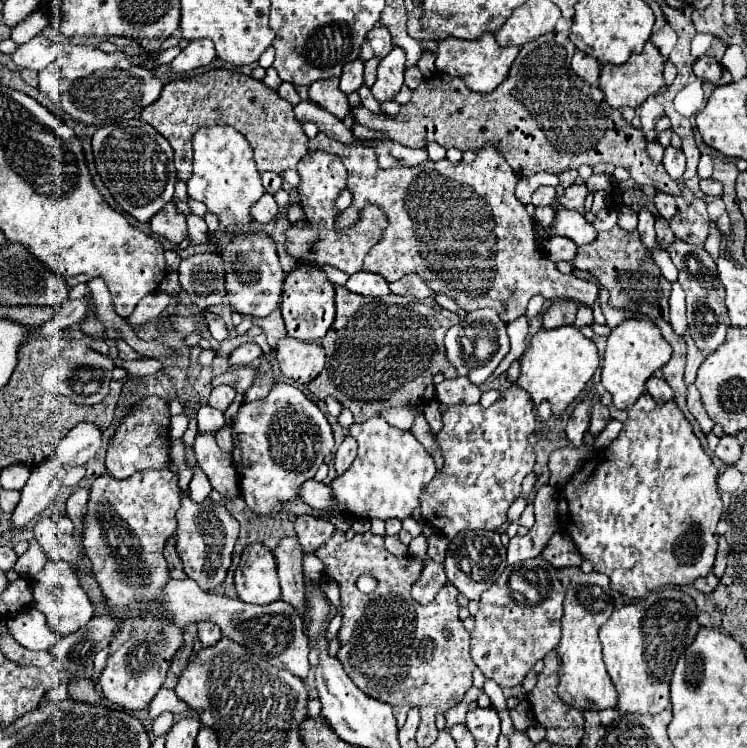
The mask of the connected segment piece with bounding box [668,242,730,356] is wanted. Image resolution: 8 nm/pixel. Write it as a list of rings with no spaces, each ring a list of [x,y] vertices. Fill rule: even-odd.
[[[674,242],[674,246],[668,248],[668,254],[680,272],[678,282],[686,292],[686,316],[688,316],[690,336],[696,342],[698,350],[708,356],[724,342],[726,330],[730,326],[730,318],[726,314],[726,304],[724,304],[726,292],[722,290],[716,262],[702,246],[692,246],[686,242]]]

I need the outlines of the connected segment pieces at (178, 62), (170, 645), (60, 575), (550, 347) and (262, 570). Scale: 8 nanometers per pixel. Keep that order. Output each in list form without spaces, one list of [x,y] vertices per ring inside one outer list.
[[[196,40],[190,42],[174,60],[172,60],[172,72],[184,74],[200,66],[208,66],[216,58],[214,44],[210,40]]]
[[[150,618],[124,622],[124,628],[110,644],[108,666],[100,676],[100,688],[104,696],[110,702],[132,712],[148,708],[150,700],[156,696],[166,678],[172,656],[180,646],[182,646],[182,630],[170,622]]]
[[[46,560],[40,574],[32,580],[32,596],[34,596],[34,608],[46,616],[48,626],[58,638],[76,632],[94,614],[94,606],[86,596],[86,592],[80,588],[76,574],[70,570],[70,566],[66,566],[66,562],[60,560],[58,562]]]
[[[562,326],[554,330],[542,328],[532,336],[528,350],[520,358],[522,374],[516,380],[516,384],[530,394],[536,406],[544,400],[550,402],[552,414],[560,418],[564,410],[576,398],[580,398],[582,392],[588,388],[588,382],[592,380],[598,366],[600,366],[600,358],[594,342],[584,338],[576,326]]]
[[[254,542],[242,552],[242,562],[236,568],[236,592],[242,602],[270,604],[280,600],[280,584],[276,560],[264,542]]]

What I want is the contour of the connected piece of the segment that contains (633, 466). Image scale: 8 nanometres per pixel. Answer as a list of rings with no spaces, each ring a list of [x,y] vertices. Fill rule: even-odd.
[[[642,394],[628,412],[620,436],[606,452],[584,463],[584,468],[560,490],[560,526],[574,538],[582,558],[590,560],[596,572],[612,580],[612,590],[628,598],[642,598],[646,592],[666,584],[692,584],[714,566],[718,548],[716,524],[722,514],[716,478],[716,466],[700,446],[700,440],[678,406],[674,402],[658,404],[650,394]]]

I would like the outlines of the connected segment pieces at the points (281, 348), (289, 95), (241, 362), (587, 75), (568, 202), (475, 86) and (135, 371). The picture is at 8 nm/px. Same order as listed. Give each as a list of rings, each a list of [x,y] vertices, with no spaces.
[[[288,336],[278,342],[276,362],[286,378],[298,384],[308,384],[324,368],[324,350],[318,342],[302,342]]]
[[[282,82],[282,86],[278,88],[278,94],[280,94],[284,100],[288,100],[292,106],[296,106],[296,104],[300,102],[300,96],[298,96],[298,92],[296,92],[296,88],[294,88],[292,84]]]
[[[244,344],[244,346],[236,348],[236,364],[230,364],[230,368],[248,366],[254,360],[258,360],[260,356],[262,356],[262,348],[258,344]]]
[[[576,52],[576,60],[572,60],[572,70],[582,78],[586,80],[586,84],[598,84],[598,78],[600,78],[600,64],[582,54],[582,52]]]
[[[568,186],[564,190],[564,194],[558,198],[558,208],[566,208],[566,210],[576,210],[580,214],[586,212],[584,208],[584,200],[586,200],[588,192],[586,192],[586,186]]]
[[[486,32],[478,40],[458,40],[458,38],[446,38],[438,42],[436,52],[436,68],[440,72],[446,72],[450,76],[458,76],[466,82],[466,86],[474,92],[492,92],[498,84],[502,84],[508,78],[510,66],[518,56],[518,48],[502,48],[496,44],[494,34]]]
[[[144,358],[132,361],[118,359],[116,364],[125,368],[128,374],[135,378],[154,375],[163,367],[163,364],[160,360],[155,360],[152,358]]]

